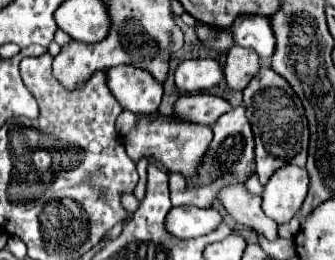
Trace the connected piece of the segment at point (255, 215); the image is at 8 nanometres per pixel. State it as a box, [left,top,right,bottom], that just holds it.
[218,184,278,240]

